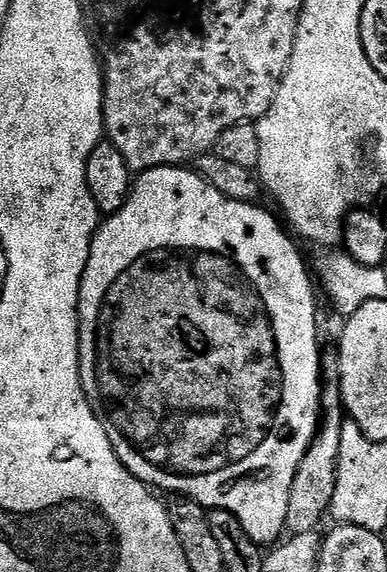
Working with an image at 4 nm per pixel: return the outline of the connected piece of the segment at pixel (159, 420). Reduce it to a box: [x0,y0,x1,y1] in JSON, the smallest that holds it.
[80,165,322,547]

